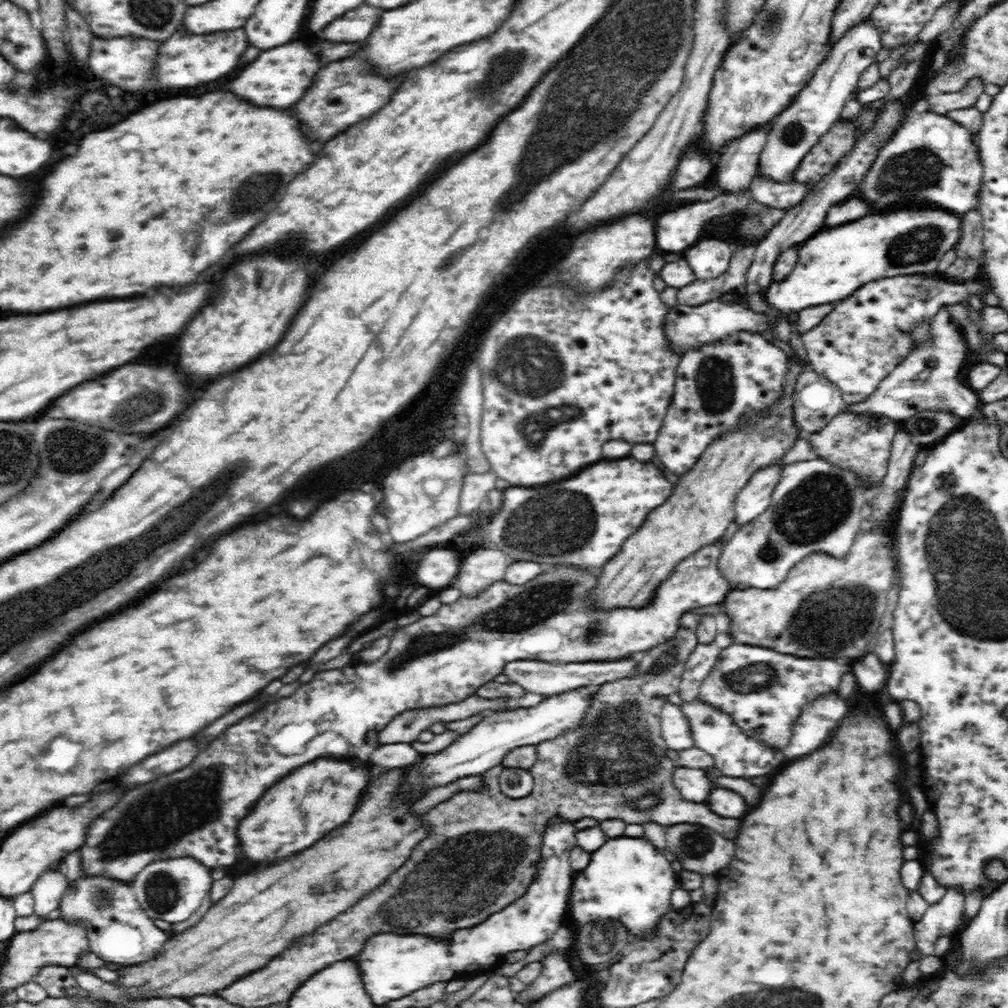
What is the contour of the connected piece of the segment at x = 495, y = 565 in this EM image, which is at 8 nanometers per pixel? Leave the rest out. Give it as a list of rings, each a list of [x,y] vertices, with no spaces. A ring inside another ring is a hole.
[[[488,547],[473,548],[463,559],[453,586],[460,590],[464,598],[476,598],[493,582],[504,578],[504,572],[510,563],[512,560],[501,550]]]

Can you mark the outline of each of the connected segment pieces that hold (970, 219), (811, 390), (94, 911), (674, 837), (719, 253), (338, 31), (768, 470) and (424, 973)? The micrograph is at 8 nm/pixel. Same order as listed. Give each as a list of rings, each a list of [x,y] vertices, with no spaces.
[[[970,210],[959,214],[961,220],[962,236],[955,246],[957,257],[964,259],[976,259],[980,262],[979,256],[982,254],[982,219],[979,210]]]
[[[804,370],[796,379],[792,400],[793,421],[795,427],[802,435],[820,432],[835,417],[835,414],[839,413],[846,406],[837,386],[814,370],[809,372]]]
[[[106,874],[78,878],[74,886],[67,886],[58,908],[65,922],[80,922],[84,926],[90,951],[106,962],[121,966],[152,960],[172,937],[170,932],[154,925],[153,918],[140,906],[126,882]]]
[[[675,824],[665,828],[666,838],[668,838],[666,852],[670,852],[670,855],[680,862],[682,870],[691,870],[701,874],[704,878],[711,878],[712,874],[726,868],[730,864],[730,860],[734,858],[734,850],[736,850],[734,842],[722,838],[711,828],[702,825],[696,826],[696,824],[694,826],[692,824]]]
[[[703,237],[696,244],[681,252],[698,280],[716,278],[728,270],[733,243]]]
[[[358,6],[344,16],[330,22],[322,32],[326,40],[332,42],[360,42],[368,38],[368,30],[376,26],[376,18],[380,18],[382,10],[372,10],[372,6]]]
[[[772,462],[752,474],[746,486],[738,491],[734,518],[738,528],[740,523],[759,517],[772,504],[772,494],[782,474],[782,465]]]
[[[553,817],[543,835],[538,872],[535,872],[538,880],[531,882],[520,898],[508,903],[500,912],[491,914],[478,926],[452,932],[450,942],[440,942],[438,938],[422,934],[376,934],[368,938],[364,950],[352,956],[352,961],[358,964],[360,978],[372,1002],[386,1004],[442,980],[468,979],[486,970],[494,970],[503,962],[505,954],[529,950],[552,938],[567,920],[569,894],[575,875],[570,866],[570,851],[577,845],[577,832],[574,822]]]

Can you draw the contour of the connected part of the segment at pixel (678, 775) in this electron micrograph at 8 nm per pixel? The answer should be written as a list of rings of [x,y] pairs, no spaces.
[[[676,767],[673,772],[674,784],[680,794],[690,802],[704,802],[712,790],[712,782],[700,769]]]

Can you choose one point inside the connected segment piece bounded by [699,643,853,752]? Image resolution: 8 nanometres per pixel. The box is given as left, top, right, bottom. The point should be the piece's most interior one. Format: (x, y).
(764, 692)

